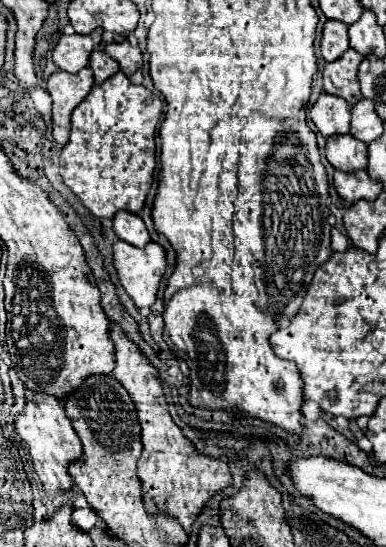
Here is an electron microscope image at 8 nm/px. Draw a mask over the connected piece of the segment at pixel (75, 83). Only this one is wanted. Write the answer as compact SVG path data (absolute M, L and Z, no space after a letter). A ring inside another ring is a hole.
M83 68L77 74L59 70L49 76L47 90L53 100L53 128L51 130L57 144L69 142L71 112L89 94L93 84L95 84L93 72L89 68Z

